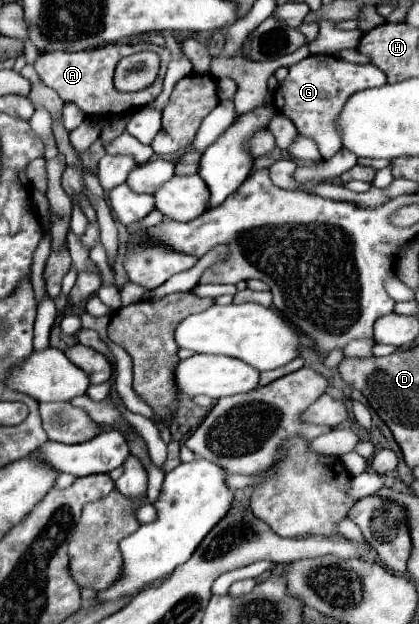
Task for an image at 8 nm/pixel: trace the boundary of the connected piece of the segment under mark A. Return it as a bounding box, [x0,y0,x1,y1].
[35,45,171,117]

